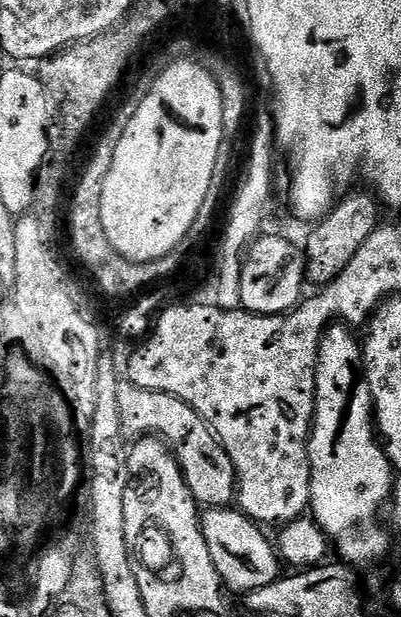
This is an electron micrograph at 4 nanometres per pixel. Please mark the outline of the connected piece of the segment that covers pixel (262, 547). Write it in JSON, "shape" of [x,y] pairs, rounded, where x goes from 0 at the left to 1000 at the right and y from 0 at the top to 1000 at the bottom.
{"shape":[[[584,822],[521,823],[504,831],[506,864],[521,895],[531,898],[531,917],[569,955],[589,953],[599,963],[671,950],[701,932],[701,903],[688,883],[666,877],[653,854],[608,836]]]}

